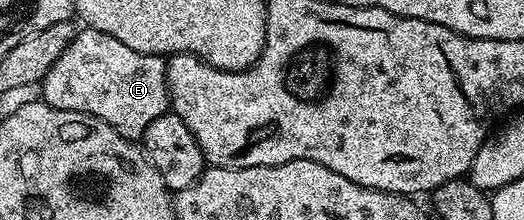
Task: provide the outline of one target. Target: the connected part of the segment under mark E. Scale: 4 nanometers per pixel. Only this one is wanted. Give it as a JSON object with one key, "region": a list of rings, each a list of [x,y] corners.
{"region":[[[80,28],[75,38],[61,51],[61,57],[43,76],[41,82],[41,100],[49,107],[57,107],[61,111],[81,111],[109,123],[125,139],[138,142],[142,138],[145,127],[153,123],[153,119],[168,112],[167,95],[167,63],[162,56],[153,53],[133,51],[133,47],[125,47],[121,39],[113,39],[113,35],[105,35],[96,29]]]}

